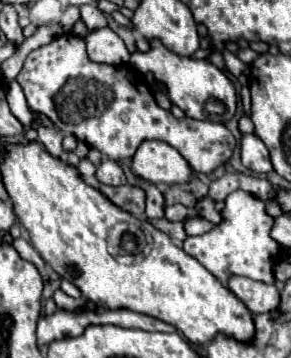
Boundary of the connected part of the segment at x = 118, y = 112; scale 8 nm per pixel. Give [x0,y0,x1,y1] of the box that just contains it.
[16,35,234,173]

